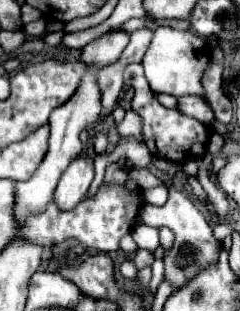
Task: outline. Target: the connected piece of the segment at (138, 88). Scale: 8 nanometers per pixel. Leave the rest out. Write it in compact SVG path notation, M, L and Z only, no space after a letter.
M129 64L125 68L125 84L133 86L135 96L133 96L133 110L139 114L141 122L143 122L143 140L147 144L147 148L151 150L153 156L165 158L169 162L177 162L177 164L185 164L189 160L197 160L205 154L209 136L211 136L211 128L191 116L181 114L179 110L169 110L165 106L161 106L155 98L155 94L151 92L147 78L143 74L143 68L139 64Z

